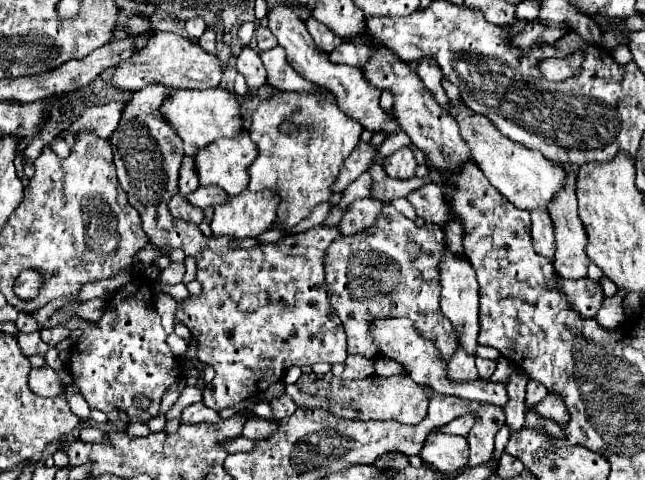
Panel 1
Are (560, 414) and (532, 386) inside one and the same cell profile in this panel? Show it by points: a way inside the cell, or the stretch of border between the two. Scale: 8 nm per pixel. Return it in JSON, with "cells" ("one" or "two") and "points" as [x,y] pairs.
{"cells":"two","points":[[527,409],[530,406],[536,405],[539,401],[542,401],[547,396],[548,392]]}

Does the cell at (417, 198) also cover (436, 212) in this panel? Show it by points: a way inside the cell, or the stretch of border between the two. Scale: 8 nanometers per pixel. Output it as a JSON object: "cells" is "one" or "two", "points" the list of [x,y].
{"cells":"one","points":[[426,205]]}

